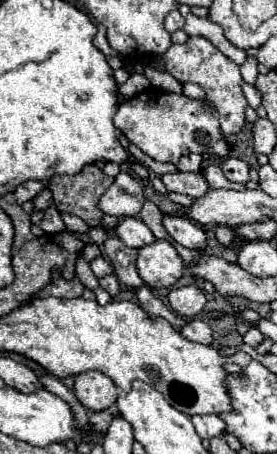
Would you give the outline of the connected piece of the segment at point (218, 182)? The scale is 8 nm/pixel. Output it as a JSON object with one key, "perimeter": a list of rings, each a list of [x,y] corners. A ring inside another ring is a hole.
{"perimeter":[[[209,165],[209,167],[205,169],[205,179],[207,179],[207,183],[209,183],[209,189],[237,189],[237,191],[243,191],[243,189],[245,189],[245,185],[229,181],[229,179],[223,175],[221,167],[217,167],[217,165]]]}

